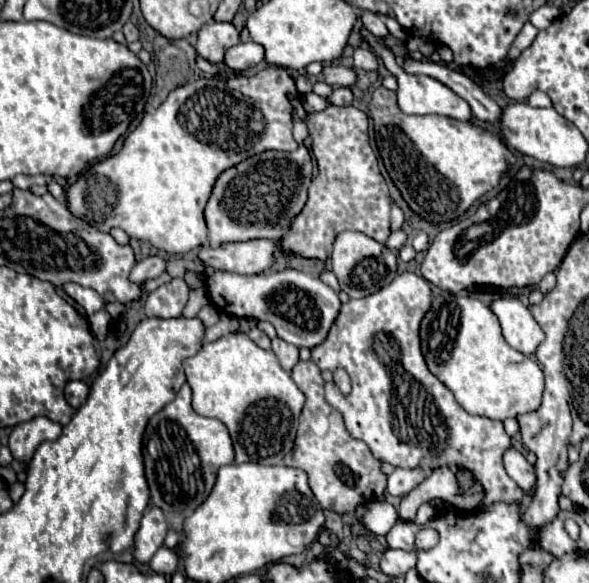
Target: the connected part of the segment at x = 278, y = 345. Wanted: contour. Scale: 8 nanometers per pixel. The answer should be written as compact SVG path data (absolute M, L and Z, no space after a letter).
M273 338L273 352L279 358L279 364L285 372L291 372L293 366L299 362L299 348L281 338Z

